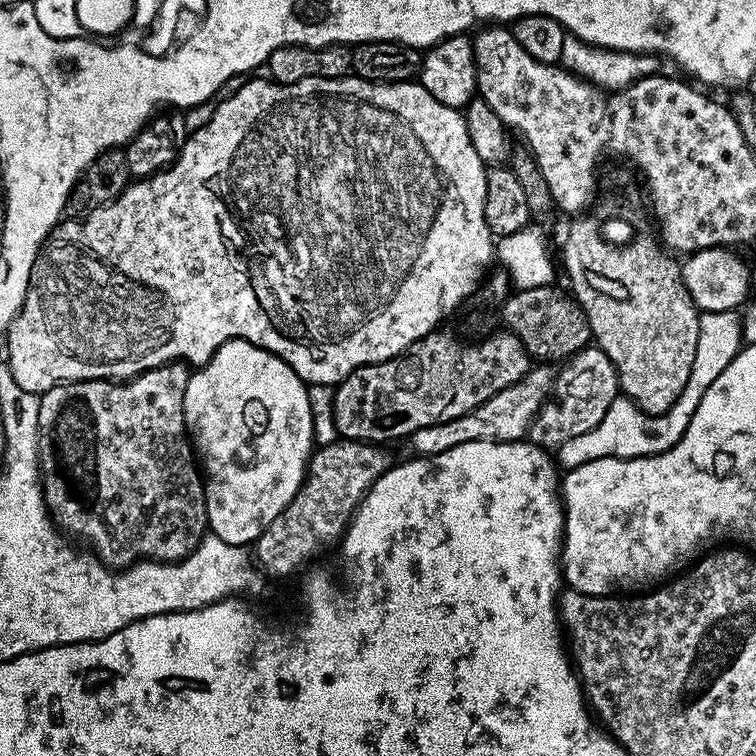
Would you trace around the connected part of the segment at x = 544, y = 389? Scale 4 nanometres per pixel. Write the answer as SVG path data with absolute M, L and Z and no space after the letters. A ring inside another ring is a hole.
M537 363L535 366L529 367L527 374L518 382L514 382L514 386L506 386L506 390L498 390L498 394L486 398L486 402L482 402L482 406L478 406L452 421L418 429L410 437L413 453L416 456L433 456L442 454L446 450L454 450L454 446L462 446L462 442L524 440L533 418L540 413L540 408L552 395L552 388L556 385L556 373L557 369L551 363Z

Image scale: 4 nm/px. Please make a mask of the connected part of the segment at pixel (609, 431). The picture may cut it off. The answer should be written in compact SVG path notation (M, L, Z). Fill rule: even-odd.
M739 311L705 312L700 317L698 330L698 350L694 354L694 366L690 370L690 378L678 394L674 406L657 416L643 412L638 405L627 398L617 398L606 410L606 418L594 426L594 430L586 430L586 434L578 434L578 438L570 438L570 442L562 442L558 449L558 464L561 469L577 468L586 462L594 462L603 456L613 456L629 460L639 456L656 456L675 446L686 434L686 426L690 426L690 418L694 418L694 410L698 410L698 402L702 402L702 394L710 390L711 384L718 379L718 374L734 362L744 344L744 322Z

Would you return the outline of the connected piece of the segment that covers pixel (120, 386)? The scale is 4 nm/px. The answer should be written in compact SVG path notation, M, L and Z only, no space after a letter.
M169 362L161 364L158 368L152 368L148 372L141 372L138 382L113 382L111 380L69 380L58 386L54 386L48 392L40 396L40 409L38 410L38 434L40 435L40 445L38 446L38 458L40 459L40 487L44 489L44 507L48 509L49 516L52 517L52 523L65 534L77 536L80 540L85 540L87 547L91 549L96 557L104 563L107 568L123 570L129 568L132 564L138 564L142 560L159 560L161 562L178 562L186 558L198 546L198 542L209 531L208 515L206 514L206 498L204 497L204 482L201 469L198 467L197 457L194 455L194 445L188 434L188 426L184 423L184 395L188 385L190 375L189 365L183 362Z

